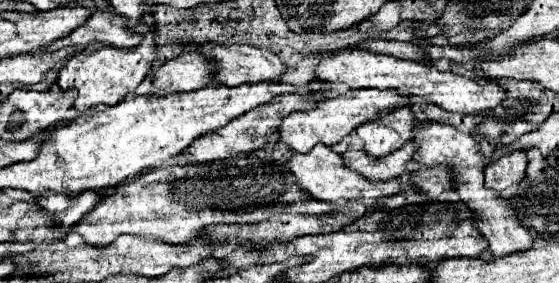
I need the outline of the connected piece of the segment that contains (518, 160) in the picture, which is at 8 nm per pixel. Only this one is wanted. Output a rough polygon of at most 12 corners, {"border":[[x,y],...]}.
{"border":[[526,151],[484,169],[486,187],[502,191],[526,177]]}

